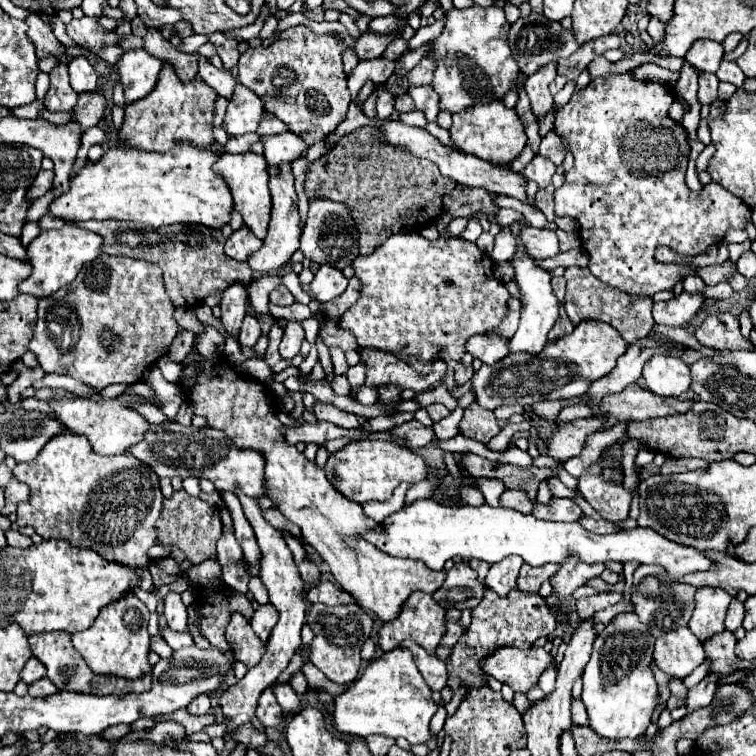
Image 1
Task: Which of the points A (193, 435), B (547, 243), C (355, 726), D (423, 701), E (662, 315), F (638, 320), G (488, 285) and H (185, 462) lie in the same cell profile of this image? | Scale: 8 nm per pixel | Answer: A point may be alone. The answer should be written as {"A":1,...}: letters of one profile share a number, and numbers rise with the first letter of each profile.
{"A":1,"B":2,"C":3,"D":3,"E":4,"F":5,"G":6,"H":1}

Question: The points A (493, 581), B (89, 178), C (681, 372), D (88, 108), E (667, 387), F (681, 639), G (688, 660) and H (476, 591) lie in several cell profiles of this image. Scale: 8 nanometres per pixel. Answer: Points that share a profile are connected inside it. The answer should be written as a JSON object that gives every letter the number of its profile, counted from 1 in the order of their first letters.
{"A":1,"B":2,"C":3,"D":4,"E":3,"F":5,"G":5,"H":6}

